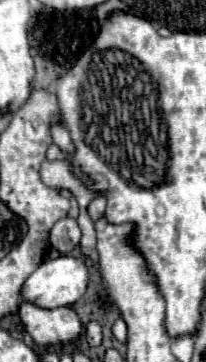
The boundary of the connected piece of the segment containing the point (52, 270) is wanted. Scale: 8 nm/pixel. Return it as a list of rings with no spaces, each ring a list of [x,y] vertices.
[[[58,257],[58,259],[50,259],[50,261],[44,261],[28,279],[26,283],[22,285],[22,291],[20,291],[20,301],[22,303],[32,303],[36,307],[42,307],[42,309],[56,309],[56,307],[64,307],[64,305],[74,305],[82,293],[86,291],[86,285],[88,285],[88,269],[86,265],[76,259],[76,257]]]

